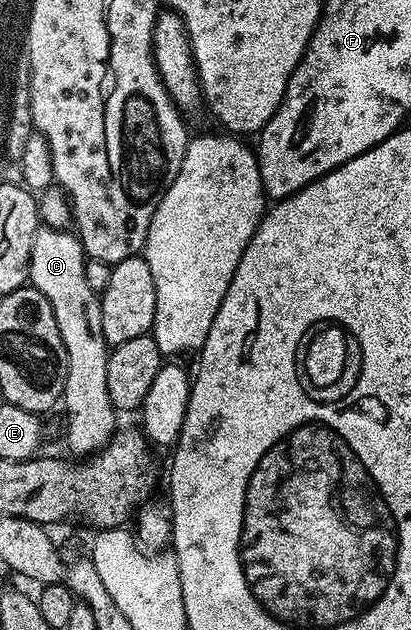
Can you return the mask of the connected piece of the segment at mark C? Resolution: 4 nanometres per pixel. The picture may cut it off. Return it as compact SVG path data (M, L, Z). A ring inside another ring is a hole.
M41 227L34 235L34 247L30 247L30 267L28 276L32 288L42 291L50 299L62 343L66 347L66 383L62 405L68 408L68 449L73 458L83 459L96 452L117 432L117 410L112 407L110 391L106 389L106 363L110 347L102 335L102 311L98 293L91 289L87 281L86 254L80 238L68 229L50 229Z

